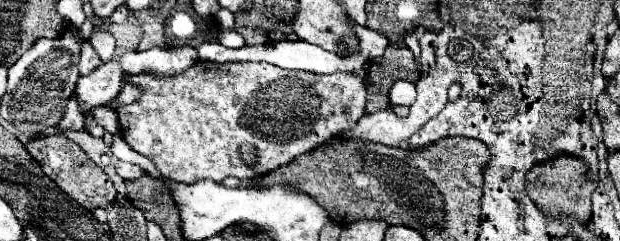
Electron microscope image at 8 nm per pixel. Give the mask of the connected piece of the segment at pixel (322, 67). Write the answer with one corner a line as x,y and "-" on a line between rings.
294,40
294,42
276,42
276,44
262,44
262,46
242,46
238,50
230,50
218,42
214,44
202,44
198,48
198,56
202,60
210,60
210,62
248,62
248,60
264,60
264,62
272,62
280,68
288,68
288,70
308,70
308,72
316,72
316,74
332,74
332,72
356,72
358,76
364,78
366,74
366,58
360,56
348,56
348,58
340,58
334,52
328,52
316,44
308,44
304,40

